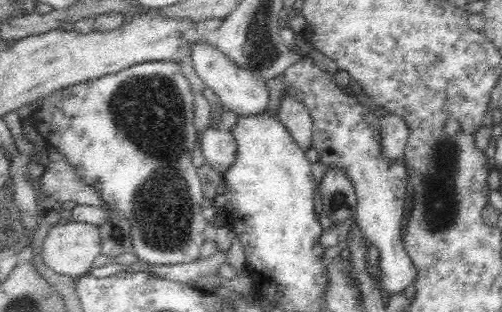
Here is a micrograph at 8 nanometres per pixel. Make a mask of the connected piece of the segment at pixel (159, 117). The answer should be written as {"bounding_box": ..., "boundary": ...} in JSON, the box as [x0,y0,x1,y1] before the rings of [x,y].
{"bounding_box":[31,61,208,266],"boundary":[[[165,61],[142,62],[118,70],[115,74],[106,74],[101,78],[65,87],[47,96],[39,97],[36,101],[39,106],[33,111],[31,117],[37,132],[48,145],[56,148],[65,157],[67,164],[75,169],[75,172],[85,184],[92,186],[93,189],[99,192],[101,201],[109,207],[109,210],[121,213],[130,223],[134,254],[137,255],[139,261],[144,261],[153,266],[185,264],[200,259],[200,249],[206,240],[205,228],[208,225],[206,220],[207,211],[201,206],[204,202],[201,179],[199,179],[197,167],[191,161],[193,148],[195,148],[197,141],[197,130],[194,125],[194,93],[178,63]]]}

